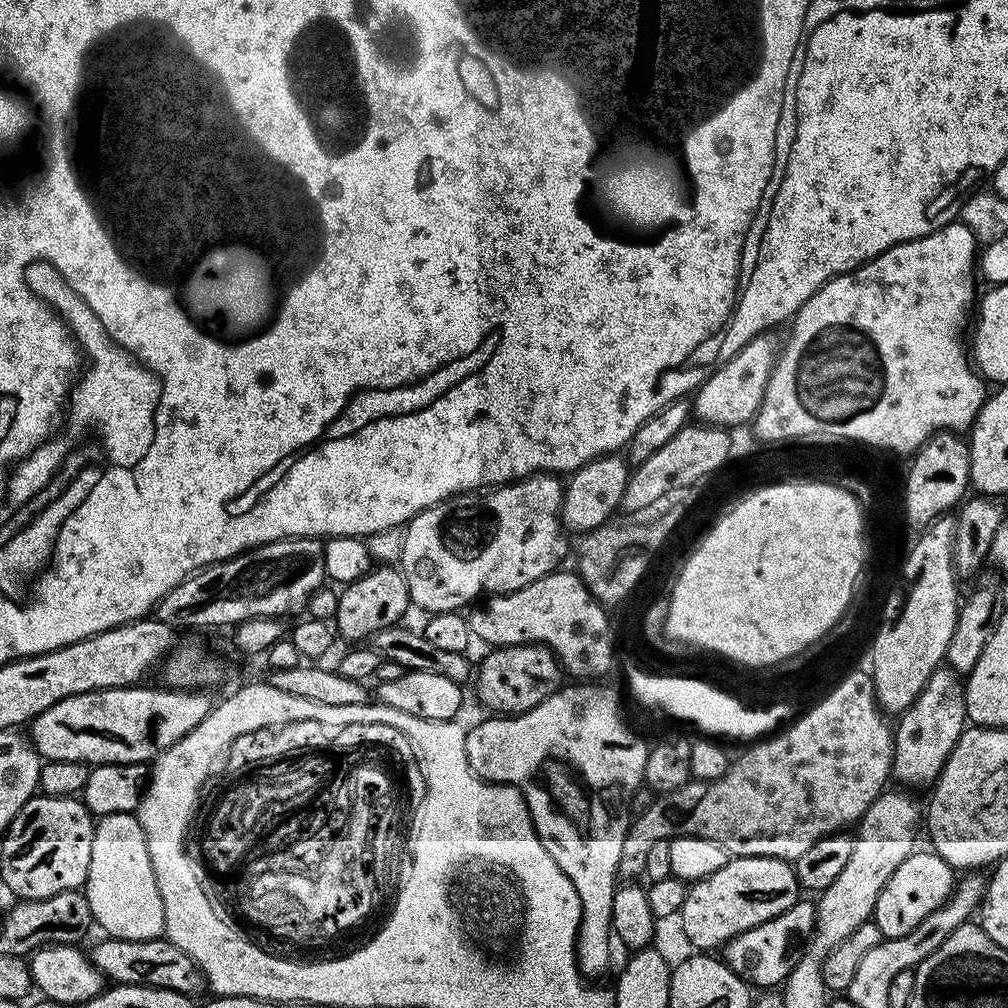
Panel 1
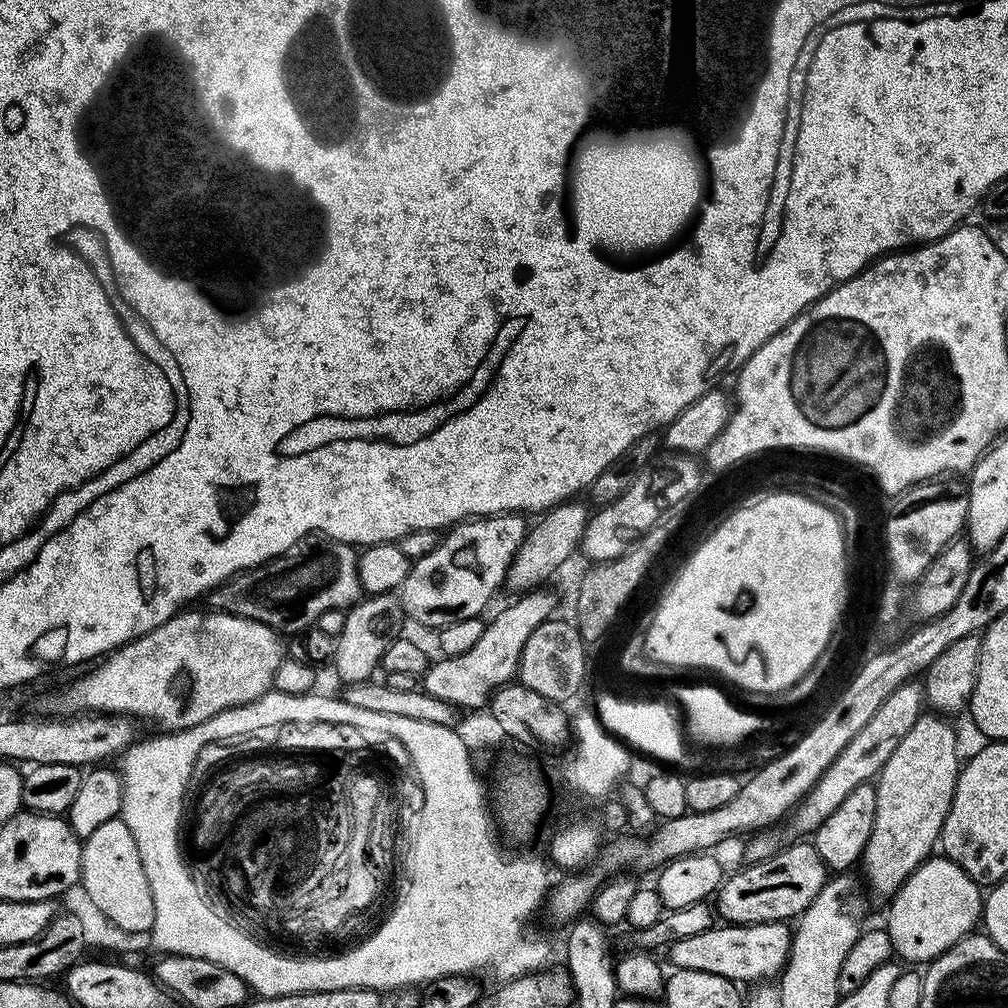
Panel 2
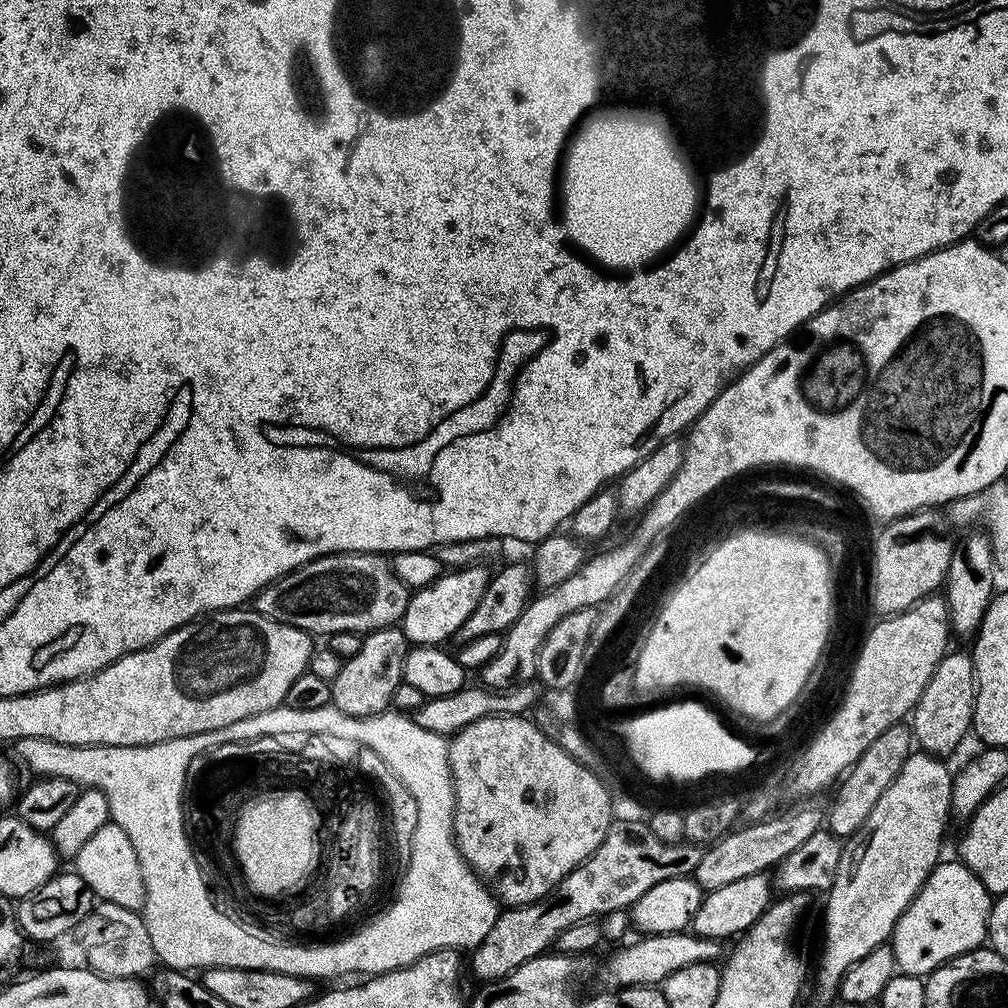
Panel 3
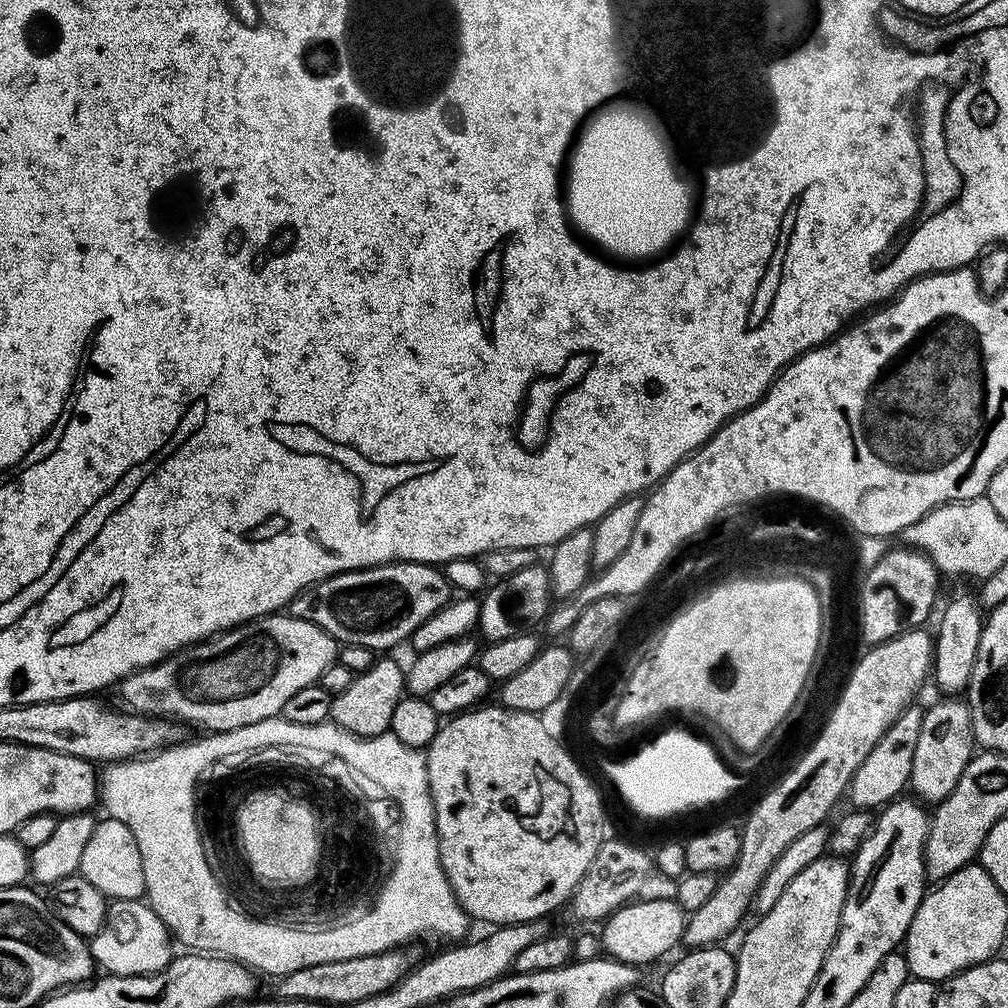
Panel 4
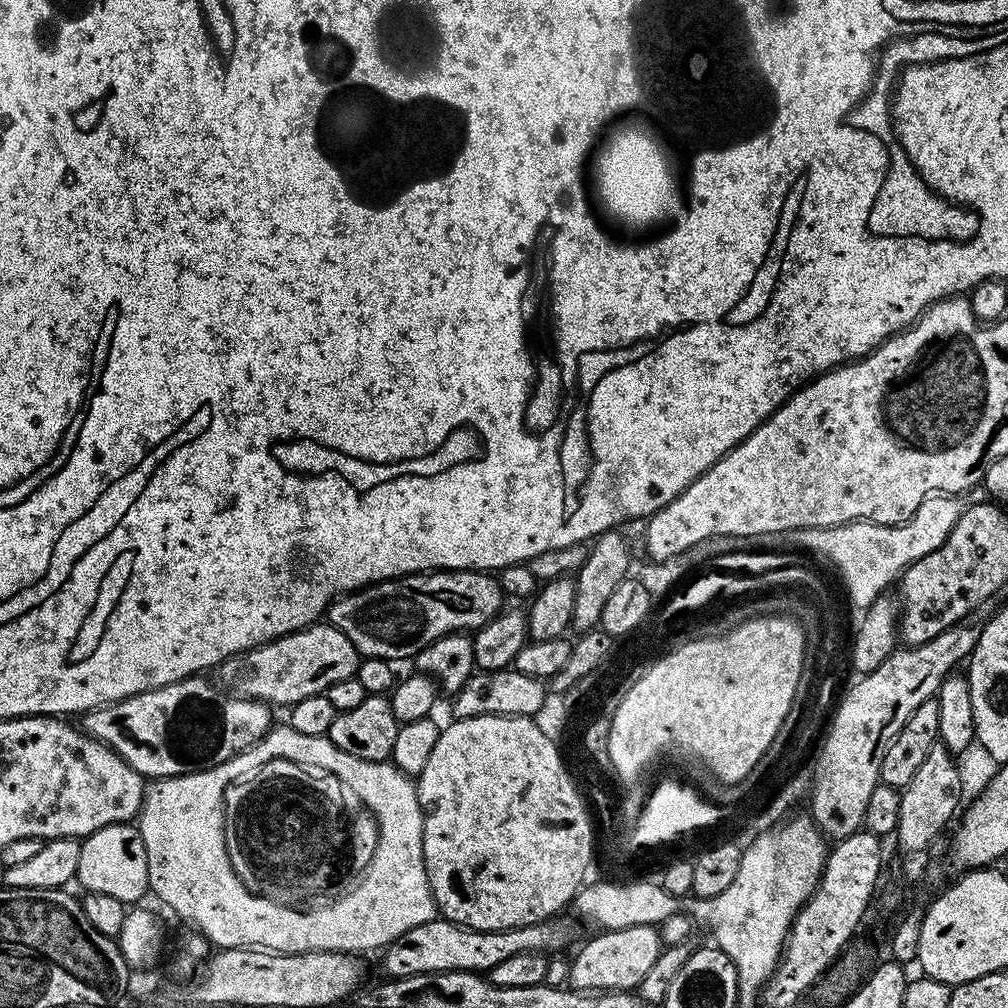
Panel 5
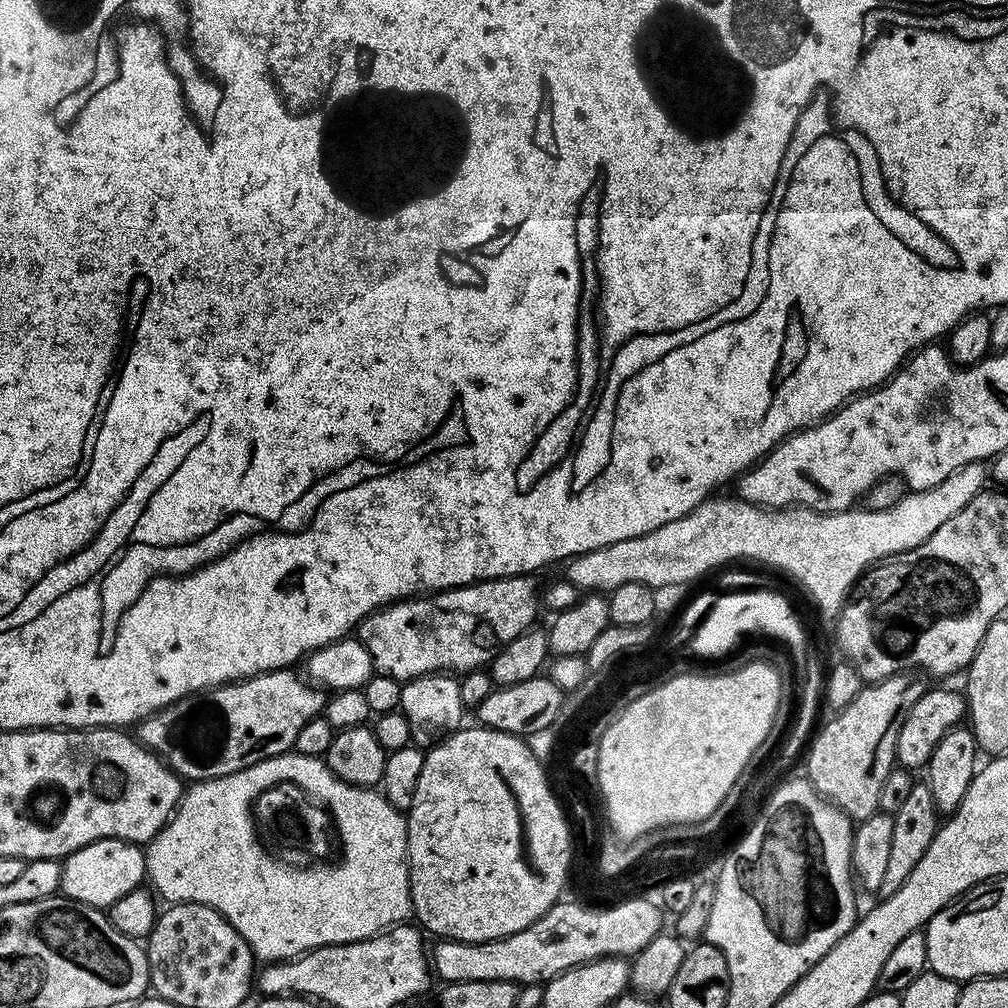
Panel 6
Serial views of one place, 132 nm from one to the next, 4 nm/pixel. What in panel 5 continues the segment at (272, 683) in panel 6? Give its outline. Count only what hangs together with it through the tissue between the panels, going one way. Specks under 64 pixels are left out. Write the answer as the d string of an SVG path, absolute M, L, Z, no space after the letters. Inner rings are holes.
M200 674L189 676L187 680L146 690L125 700L105 704L102 708L93 708L92 711L83 713L83 731L117 752L139 776L151 778L153 781L210 770L258 742L273 727L274 719L272 720L273 709L264 701L243 700L240 696L225 695L215 683L212 685L204 679L208 678Z

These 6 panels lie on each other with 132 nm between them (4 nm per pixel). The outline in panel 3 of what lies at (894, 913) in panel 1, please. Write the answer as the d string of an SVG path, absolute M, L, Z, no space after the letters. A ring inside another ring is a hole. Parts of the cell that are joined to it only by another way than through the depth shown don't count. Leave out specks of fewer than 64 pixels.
M959 862L937 864L910 902L908 909L902 914L902 918L898 918L896 928L892 932L890 943L894 950L897 969L911 976L924 978L947 960L981 947L988 940L988 919L992 913L993 903L993 893L988 892L986 886L982 886L980 879L965 864Z

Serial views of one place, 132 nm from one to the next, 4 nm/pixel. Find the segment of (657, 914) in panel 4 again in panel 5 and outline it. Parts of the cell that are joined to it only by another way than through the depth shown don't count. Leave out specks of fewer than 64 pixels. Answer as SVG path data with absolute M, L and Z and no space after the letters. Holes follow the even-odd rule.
M630 926L617 932L607 930L596 934L580 948L576 957L571 957L568 979L571 987L581 992L627 992L639 989L642 978L650 966L658 962L662 950L660 933L653 926Z

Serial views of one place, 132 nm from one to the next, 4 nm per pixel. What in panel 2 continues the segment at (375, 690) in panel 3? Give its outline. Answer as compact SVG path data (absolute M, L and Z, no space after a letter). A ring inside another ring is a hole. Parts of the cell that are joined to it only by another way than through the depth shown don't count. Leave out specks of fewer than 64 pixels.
M369 595L345 611L345 625L336 637L336 662L334 671L344 679L345 685L371 681L381 667L387 648L401 635L400 623L405 623L404 609L395 595Z

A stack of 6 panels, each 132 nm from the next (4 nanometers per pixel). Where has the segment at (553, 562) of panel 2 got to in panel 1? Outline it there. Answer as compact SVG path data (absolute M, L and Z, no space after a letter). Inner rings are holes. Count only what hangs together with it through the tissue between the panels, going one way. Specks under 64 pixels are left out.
M620 454L599 456L571 473L564 484L564 501L560 507L560 519L565 529L569 533L585 534L612 520L623 505L629 475L629 461Z

